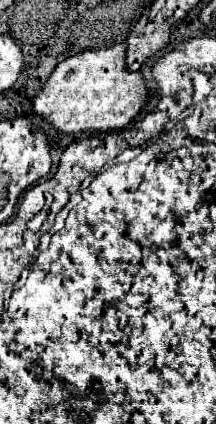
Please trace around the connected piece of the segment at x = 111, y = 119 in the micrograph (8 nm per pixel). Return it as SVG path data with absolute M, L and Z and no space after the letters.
M114 44L110 48L98 48L98 50L86 50L76 56L66 58L60 62L42 90L34 96L32 102L32 114L46 120L54 130L60 134L100 134L100 132L112 132L120 130L130 124L130 120L140 112L140 108L146 104L148 90L144 86L140 72L128 72L124 64L124 44Z

